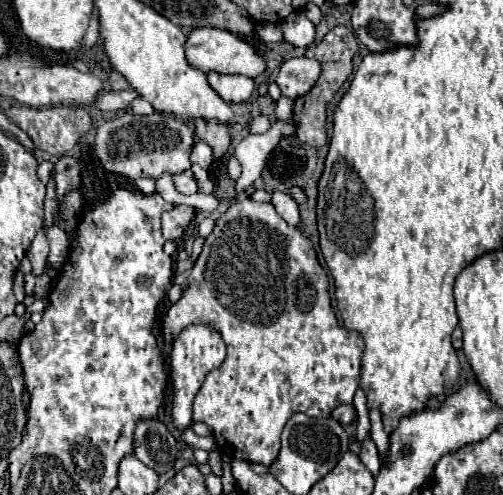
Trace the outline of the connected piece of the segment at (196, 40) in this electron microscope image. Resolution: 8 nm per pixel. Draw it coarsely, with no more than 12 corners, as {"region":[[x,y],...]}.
{"region":[[214,27],[188,33],[190,67],[256,79],[264,53]]}

